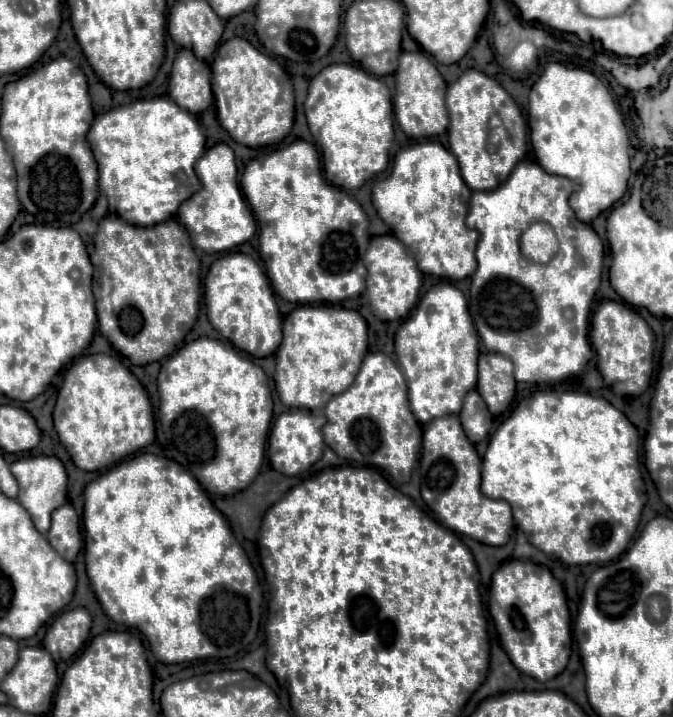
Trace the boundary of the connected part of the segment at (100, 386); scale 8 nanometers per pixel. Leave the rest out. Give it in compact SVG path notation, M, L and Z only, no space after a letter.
M85 355L77 359L63 377L63 387L57 393L57 403L53 409L53 423L61 443L71 455L73 463L83 471L99 471L109 467L123 457L147 447L155 439L155 423L151 403L143 391L139 379L121 363L121 359L111 355Z

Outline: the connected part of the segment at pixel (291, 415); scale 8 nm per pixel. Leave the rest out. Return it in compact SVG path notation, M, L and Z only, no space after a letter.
M287 411L281 413L271 429L269 435L269 461L273 465L275 471L283 473L283 475L297 475L305 469L309 469L323 453L323 433L321 427L327 419L321 415L313 415L313 413L303 413L303 411Z

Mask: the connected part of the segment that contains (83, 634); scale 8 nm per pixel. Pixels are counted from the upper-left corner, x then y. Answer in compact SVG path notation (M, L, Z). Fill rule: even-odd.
M75 607L65 613L61 613L53 625L49 627L43 647L51 653L55 661L67 661L71 659L85 639L89 637L91 629L91 615L85 607Z

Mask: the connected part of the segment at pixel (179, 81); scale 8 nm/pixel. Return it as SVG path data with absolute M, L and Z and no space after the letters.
M181 49L173 61L169 97L189 113L201 113L213 101L211 67L199 61L193 51Z

